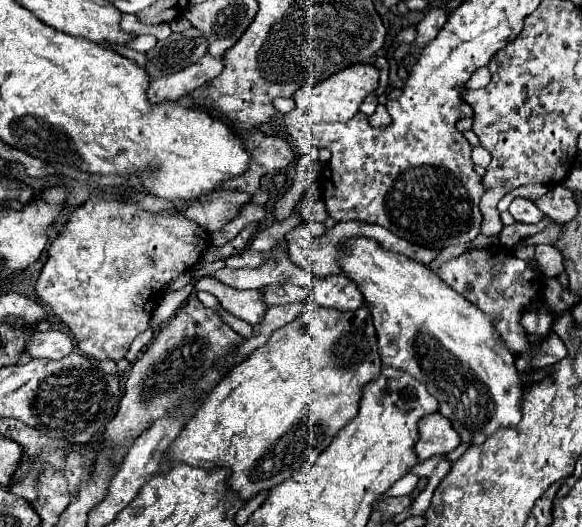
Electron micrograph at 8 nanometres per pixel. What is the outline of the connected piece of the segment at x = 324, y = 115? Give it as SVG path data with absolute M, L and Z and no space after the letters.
M353 64L345 70L341 70L339 74L333 74L329 76L327 80L319 82L319 84L313 84L313 86L305 86L301 90L297 90L293 94L293 100L295 100L295 110L289 112L285 116L285 126L287 130L291 130L291 126L301 126L301 122L305 124L311 124L309 128L303 129L301 135L307 135L303 137L306 141L310 141L313 145L313 126L317 122L345 122L349 118L353 118L357 112L359 112L359 106L361 102L373 94L375 90L379 88L379 70L371 64Z

